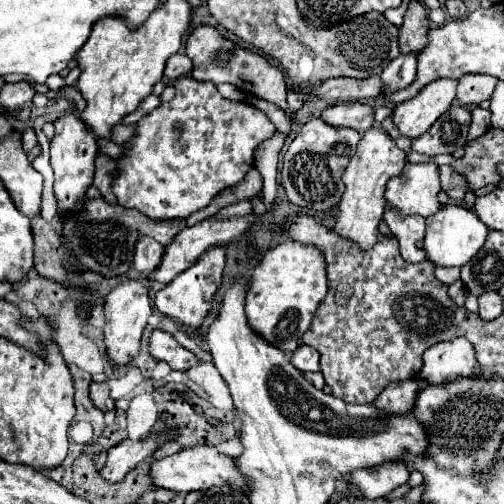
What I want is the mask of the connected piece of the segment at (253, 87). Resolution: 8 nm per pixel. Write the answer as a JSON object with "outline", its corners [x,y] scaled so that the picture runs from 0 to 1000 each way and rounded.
{"outline":[[[413,48],[393,52],[369,79],[369,107],[385,123],[381,151],[389,159],[409,159],[409,163],[425,163],[425,167],[452,163],[488,187],[504,187],[504,190],[544,202],[571,230],[579,230],[579,222],[571,222],[571,210],[567,210],[571,175],[563,163],[563,147],[548,131],[540,131],[528,115],[520,115],[516,107],[508,107],[492,95],[480,95],[480,91],[448,79],[444,71],[437,71],[425,52],[413,52]]]}

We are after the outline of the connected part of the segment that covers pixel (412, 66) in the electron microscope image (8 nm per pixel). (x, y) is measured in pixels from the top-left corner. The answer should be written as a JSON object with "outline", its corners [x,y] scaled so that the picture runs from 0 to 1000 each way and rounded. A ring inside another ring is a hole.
{"outline":[[[794,107],[786,111],[754,147],[762,159],[762,183],[770,179],[794,179],[806,175],[810,167],[817,167],[817,159],[825,155],[825,111],[821,107]]]}

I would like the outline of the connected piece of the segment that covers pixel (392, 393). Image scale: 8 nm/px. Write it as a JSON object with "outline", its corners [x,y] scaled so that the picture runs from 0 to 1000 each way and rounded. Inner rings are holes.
{"outline":[[[821,750],[802,754],[802,758],[778,758],[750,782],[750,790],[742,794],[742,806],[758,817],[806,821],[817,813],[821,786],[829,782],[833,770],[837,762],[825,758]]]}

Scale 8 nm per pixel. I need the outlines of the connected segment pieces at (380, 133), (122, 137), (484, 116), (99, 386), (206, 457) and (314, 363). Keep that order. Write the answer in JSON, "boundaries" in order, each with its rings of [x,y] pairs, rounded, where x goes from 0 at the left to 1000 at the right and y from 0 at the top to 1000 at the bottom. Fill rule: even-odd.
{"boundaries":[[[[738,250],[722,262],[718,278],[710,282],[706,306],[698,310],[687,341],[683,341],[683,365],[687,381],[671,405],[671,440],[663,456],[679,464],[690,476],[710,480],[718,492],[734,492],[746,484],[750,468],[750,444],[758,437],[758,421],[766,409],[762,397],[762,373],[766,361],[798,341],[806,325],[806,302],[786,290],[786,282],[750,250]]],[[[270,246],[256,248],[232,248],[232,254],[226,252],[222,258],[222,278],[230,282],[230,286],[242,286],[258,274],[270,270],[272,250]]],[[[952,210],[937,218],[937,250],[929,262],[929,282],[937,282],[940,274],[948,274],[952,266],[960,266],[972,254],[972,234],[976,234],[972,218],[960,218]]],[[[183,758],[183,762],[179,762],[179,794],[183,794],[183,802],[187,802],[194,813],[202,813],[202,817],[226,813],[226,794],[218,790],[214,762],[210,762],[210,758]]],[[[381,885],[381,889],[357,893],[341,905],[302,913],[298,944],[302,944],[302,956],[310,968],[329,968],[349,980],[357,980],[357,976],[369,980],[381,972],[413,972],[413,968],[444,964],[444,960],[460,960],[476,972],[484,972],[484,964],[488,964],[484,948],[472,940],[472,933],[464,925],[464,909],[437,901],[429,889],[417,889],[417,885]]],[[[595,683],[591,694],[579,702],[579,722],[595,738],[627,738],[631,734],[631,714],[635,714],[635,702],[611,683]]]]}

